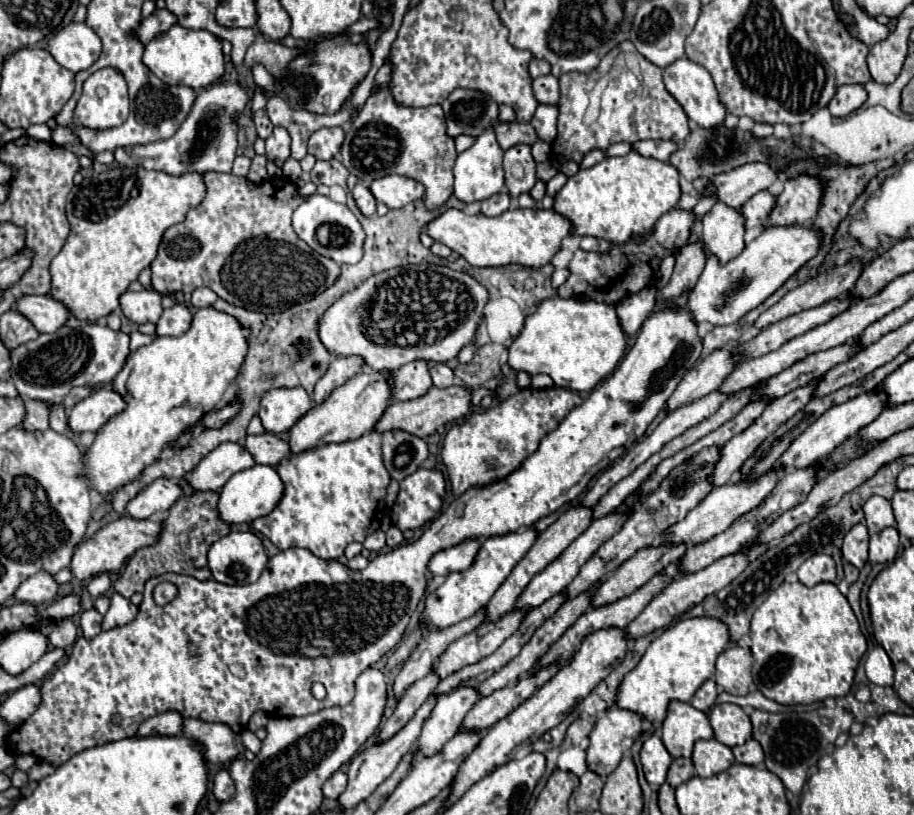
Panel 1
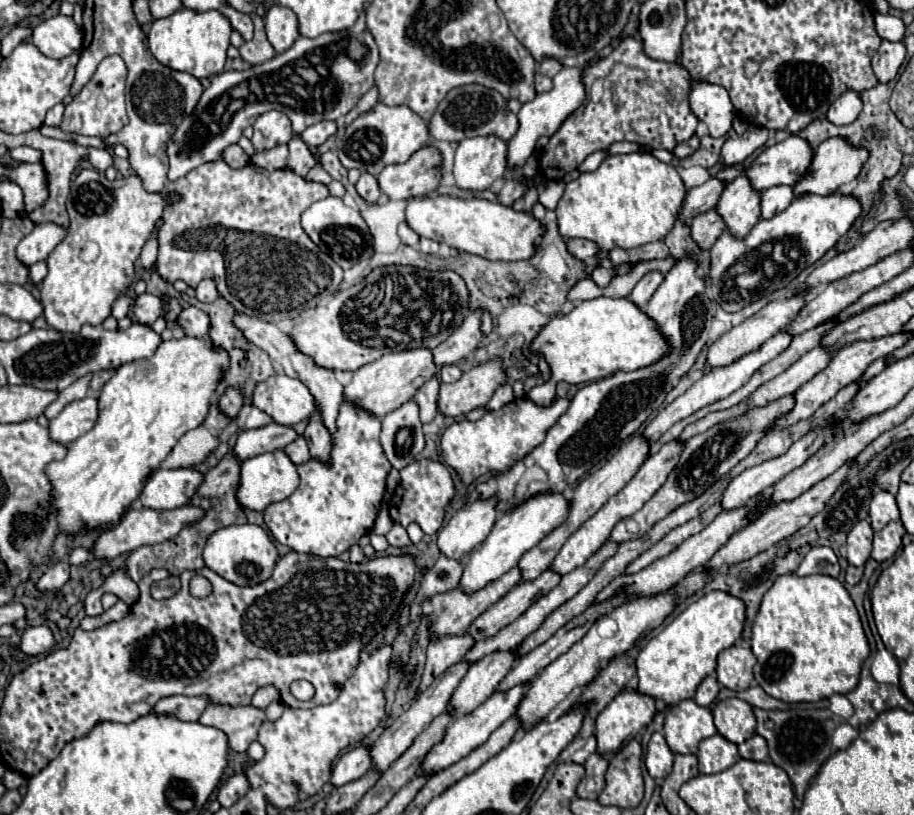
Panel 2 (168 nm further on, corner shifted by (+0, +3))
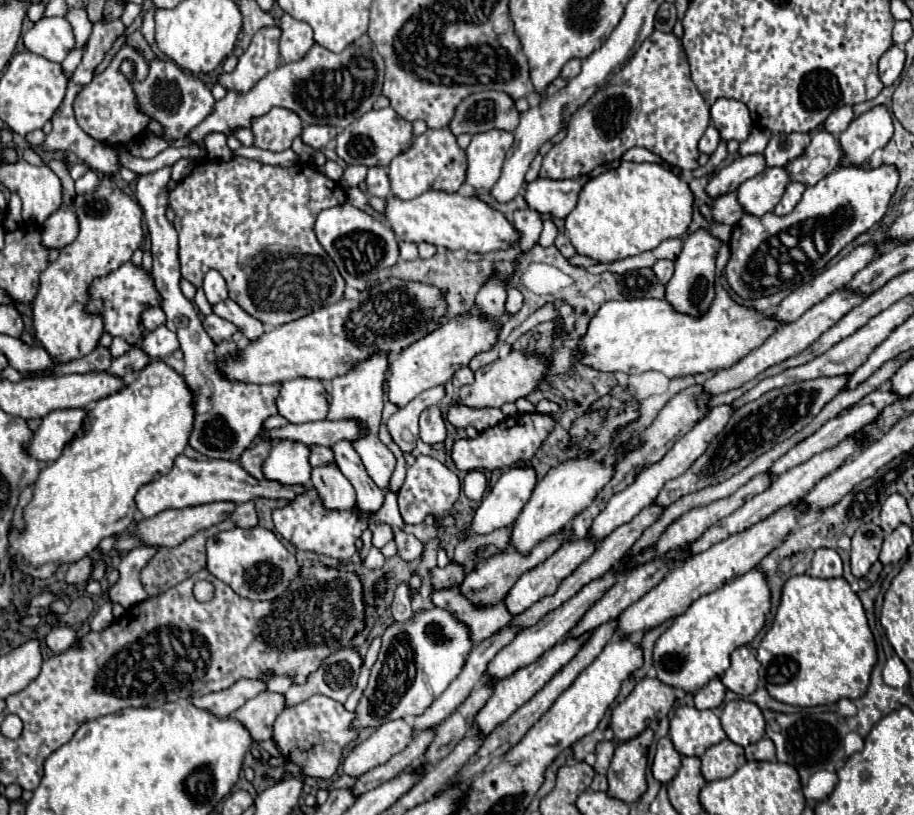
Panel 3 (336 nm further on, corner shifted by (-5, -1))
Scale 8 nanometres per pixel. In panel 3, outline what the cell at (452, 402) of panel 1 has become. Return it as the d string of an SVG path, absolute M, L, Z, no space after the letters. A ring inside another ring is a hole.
M510 351L510 355L506 359L496 359L490 365L478 369L474 375L476 375L476 379L472 385L460 387L458 403L466 405L470 409L484 409L484 407L502 407L508 401L526 397L544 379L546 367L544 367L542 359L526 357L520 351Z

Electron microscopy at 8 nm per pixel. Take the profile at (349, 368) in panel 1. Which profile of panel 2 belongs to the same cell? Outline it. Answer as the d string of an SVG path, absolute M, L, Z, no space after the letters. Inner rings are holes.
M315 411L309 419L309 425L303 433L305 441L309 443L311 449L311 457L317 461L325 461L325 465L329 465L329 449L331 449L331 435L325 429L325 425L321 423L321 415L319 411Z

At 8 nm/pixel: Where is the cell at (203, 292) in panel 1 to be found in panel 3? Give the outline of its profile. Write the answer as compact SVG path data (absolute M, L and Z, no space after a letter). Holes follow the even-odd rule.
M208 271L204 277L204 285L202 285L206 299L210 301L210 305L216 305L220 301L228 299L228 289L226 289L226 281L218 271Z

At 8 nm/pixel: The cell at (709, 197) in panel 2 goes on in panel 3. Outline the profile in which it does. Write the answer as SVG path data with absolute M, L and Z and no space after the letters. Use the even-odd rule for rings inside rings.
M762 155L740 157L732 165L728 165L726 169L714 173L714 177L706 185L706 195L716 199L716 197L722 197L726 193L732 193L738 189L738 185L742 185L744 181L762 173L762 169L766 169Z

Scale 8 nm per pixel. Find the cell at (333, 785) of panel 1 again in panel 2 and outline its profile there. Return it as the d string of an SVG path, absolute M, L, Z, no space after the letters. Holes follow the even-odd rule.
M365 745L355 747L337 759L337 763L331 771L331 785L341 787L349 781L363 777L371 769L371 765L373 765L373 759L369 755L369 747L365 747Z

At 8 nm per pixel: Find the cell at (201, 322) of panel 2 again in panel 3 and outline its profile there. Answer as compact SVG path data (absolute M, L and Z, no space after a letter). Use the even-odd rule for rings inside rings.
M208 315L208 317L204 317L202 327L204 327L204 331L210 335L210 339L212 339L214 343L224 341L224 339L230 339L230 337L238 331L238 327L230 325L230 321L224 321L224 319L218 317L218 315Z

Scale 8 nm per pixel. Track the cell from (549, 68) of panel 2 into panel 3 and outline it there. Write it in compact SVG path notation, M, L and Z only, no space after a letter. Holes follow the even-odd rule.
M572 59L572 61L568 61L564 67L562 67L562 71L560 71L560 77L562 79L572 79L572 77L576 77L580 73L580 59Z

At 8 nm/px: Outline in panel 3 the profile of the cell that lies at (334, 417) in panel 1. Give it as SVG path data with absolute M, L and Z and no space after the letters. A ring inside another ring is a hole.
M472 313L458 319L460 323L456 323L456 319L446 318L446 323L442 323L440 329L422 337L392 359L386 371L386 397L390 403L394 403L396 407L406 407L422 391L444 385L460 367L466 367L476 353L486 351L496 343L498 323L486 323Z

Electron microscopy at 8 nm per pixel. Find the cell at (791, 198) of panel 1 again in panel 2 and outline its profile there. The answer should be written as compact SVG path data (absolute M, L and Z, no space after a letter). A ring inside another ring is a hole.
M831 137L831 139L825 139L817 149L815 149L815 157L811 161L811 169L809 173L795 185L795 193L801 195L805 191L811 191L811 193L817 193L817 195L829 195L829 193L835 193L835 191L843 191L843 187L847 183L851 183L859 171L861 171L861 165L869 159L869 149L861 147L861 145L853 145L849 143L845 137Z

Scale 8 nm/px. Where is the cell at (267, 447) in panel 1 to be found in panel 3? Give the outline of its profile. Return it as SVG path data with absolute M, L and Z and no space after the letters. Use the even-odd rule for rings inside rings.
M312 447L310 449L310 465L312 467L320 467L334 461L334 455L330 453L328 447Z

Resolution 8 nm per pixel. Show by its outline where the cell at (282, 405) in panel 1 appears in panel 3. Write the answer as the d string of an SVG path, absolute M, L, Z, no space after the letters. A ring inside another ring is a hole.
M298 377L292 381L284 381L276 405L278 413L290 423L320 421L328 415L326 389L318 379Z

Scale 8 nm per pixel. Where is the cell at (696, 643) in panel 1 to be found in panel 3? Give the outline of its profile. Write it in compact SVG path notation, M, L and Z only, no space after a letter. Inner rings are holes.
M756 569L708 595L702 595L684 615L676 617L668 631L654 643L652 659L656 679L682 689L684 693L696 693L730 667L730 653L740 645L748 645L756 637L764 627L768 611L770 591L766 589L766 579Z

